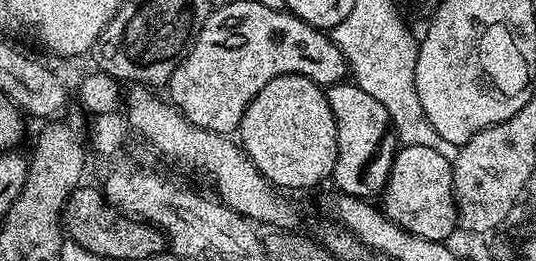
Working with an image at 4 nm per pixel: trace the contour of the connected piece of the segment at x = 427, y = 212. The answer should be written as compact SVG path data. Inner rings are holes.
M402 145L393 157L393 167L385 182L385 189L379 195L379 206L397 226L403 227L415 236L432 242L445 242L458 229L457 205L453 199L453 164L434 149Z

